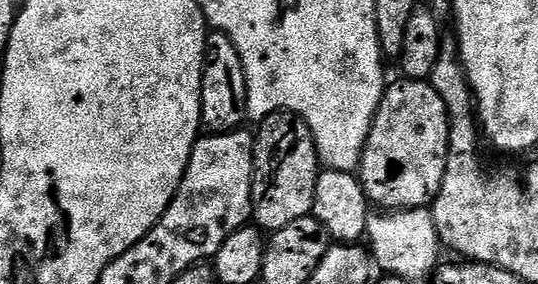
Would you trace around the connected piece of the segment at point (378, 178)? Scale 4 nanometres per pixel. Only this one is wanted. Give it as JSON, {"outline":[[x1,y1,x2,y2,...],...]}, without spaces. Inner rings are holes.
{"outline":[[407,79,400,81,394,82,393,80,391,84,387,86,380,106,376,109,376,118,374,118,372,121,372,130,368,136,368,142,364,148,364,154,360,156,360,167,358,170,360,185,362,188,364,188,364,193,367,195,369,202,371,202,373,206,381,205,379,208,384,211,422,209,431,206,432,202,436,200,438,191,442,187,442,179,446,175,446,167,448,166,448,154,450,152,450,146,448,143,448,140,450,139,450,127,448,126,448,108,446,107,446,103,442,103,442,95,438,95,438,91,434,91,434,87,428,81,410,81]]}

